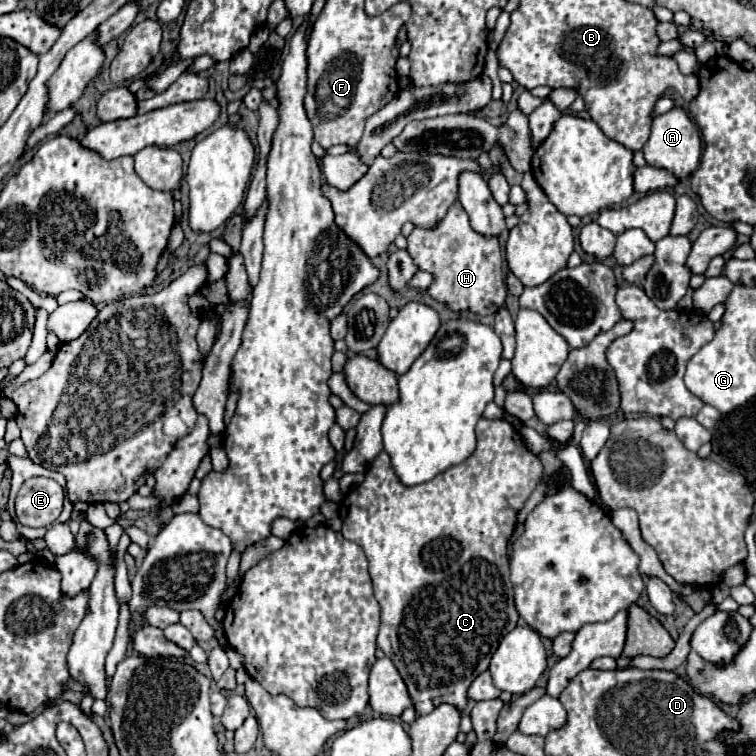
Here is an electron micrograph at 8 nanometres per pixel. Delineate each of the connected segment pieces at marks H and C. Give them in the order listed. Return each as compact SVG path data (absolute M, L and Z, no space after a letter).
M455 202L441 224L433 230L415 228L407 236L407 252L419 270L433 276L427 294L445 304L453 312L471 312L479 316L495 314L507 298L507 286L501 272L501 250L495 238L485 238L477 234L467 218L467 212L459 202Z
M481 418L477 424L477 450L461 464L451 466L449 470L437 474L433 480L407 488L399 482L399 478L395 476L389 456L385 452L381 452L373 464L369 466L363 484L355 490L355 494L351 496L351 500L343 500L343 506L339 506L339 514L343 520L343 530L341 534L359 544L369 560L369 574L373 580L373 590L375 590L375 598L381 606L381 626L379 626L379 636L377 636L377 646L383 650L383 654L387 658L393 660L393 664L397 666L403 682L407 684L409 696L413 700L413 708L417 716L425 716L429 712L433 712L433 708L437 708L437 704L453 704L459 712L465 710L467 706L467 688L471 686L471 682L475 680L475 676L479 676L481 672L487 670L491 656L495 654L501 638L511 632L517 626L519 614L515 610L513 604L513 584L509 580L509 560L507 560L507 542L513 534L515 528L515 516L517 512L523 508L525 500L531 496L531 492L535 490L537 482L543 476L543 466L537 460L537 456L533 452L529 452L529 448L525 446L521 434L507 422L507 420L487 420Z

